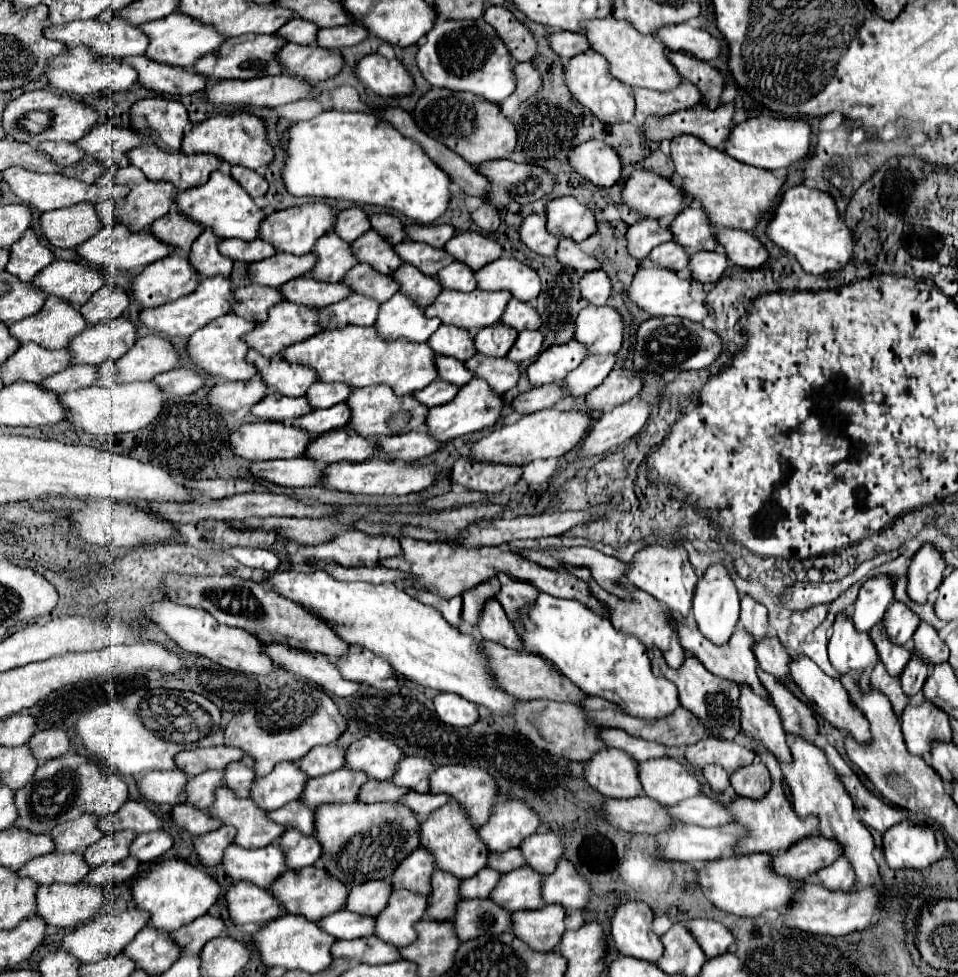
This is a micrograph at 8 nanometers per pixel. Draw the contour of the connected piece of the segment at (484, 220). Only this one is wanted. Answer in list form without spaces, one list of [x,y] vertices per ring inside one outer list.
[[[483,202],[473,214],[471,214],[471,220],[483,230],[483,232],[495,232],[497,228],[499,228],[499,212],[491,206],[491,204],[487,204],[487,202]]]

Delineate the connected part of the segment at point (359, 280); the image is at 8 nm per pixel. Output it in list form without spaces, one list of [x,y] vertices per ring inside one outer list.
[[[369,264],[353,266],[351,274],[347,274],[347,278],[341,282],[347,282],[347,286],[351,286],[351,292],[367,294],[367,298],[375,298],[375,302],[387,302],[399,290],[397,282],[391,276],[379,274]]]

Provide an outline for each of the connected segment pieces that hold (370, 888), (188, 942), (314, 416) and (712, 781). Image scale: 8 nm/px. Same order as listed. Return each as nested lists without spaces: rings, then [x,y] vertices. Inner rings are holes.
[[[387,880],[363,882],[363,884],[351,888],[351,892],[347,896],[345,910],[351,910],[355,914],[377,916],[385,908],[391,892],[393,892],[393,888]]]
[[[209,914],[193,920],[191,924],[171,932],[171,938],[183,946],[183,952],[187,954],[197,954],[209,940],[223,936],[225,934],[225,924],[221,918],[213,918]]]
[[[335,404],[325,410],[311,410],[311,414],[299,416],[291,422],[291,426],[299,426],[299,430],[307,430],[311,436],[321,436],[329,430],[345,428],[351,418],[351,410],[347,410],[347,404]]]
[[[707,766],[705,770],[703,770],[703,776],[705,776],[705,780],[709,782],[709,786],[711,786],[711,790],[713,792],[717,792],[717,794],[721,794],[721,792],[725,792],[725,788],[729,786],[729,774],[721,768],[721,766]]]

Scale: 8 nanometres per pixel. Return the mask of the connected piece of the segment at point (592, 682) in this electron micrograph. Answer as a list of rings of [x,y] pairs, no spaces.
[[[539,594],[537,602],[523,610],[521,616],[525,624],[525,632],[521,632],[525,650],[551,660],[585,694],[613,702],[623,714],[641,720],[663,720],[679,708],[675,684],[657,678],[651,672],[645,646],[637,638],[615,630],[609,618],[591,612],[577,600],[563,600],[549,594]]]

